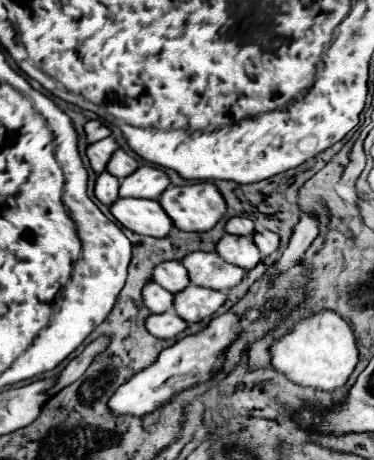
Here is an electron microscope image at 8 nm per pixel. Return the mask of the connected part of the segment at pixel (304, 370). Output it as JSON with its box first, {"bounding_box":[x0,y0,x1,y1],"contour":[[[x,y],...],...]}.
{"bounding_box":[268,309,358,391],"contour":[[[322,309],[310,317],[296,321],[286,335],[274,341],[268,349],[274,369],[288,375],[294,383],[332,391],[344,385],[358,363],[356,337],[350,325],[330,309]]]}

